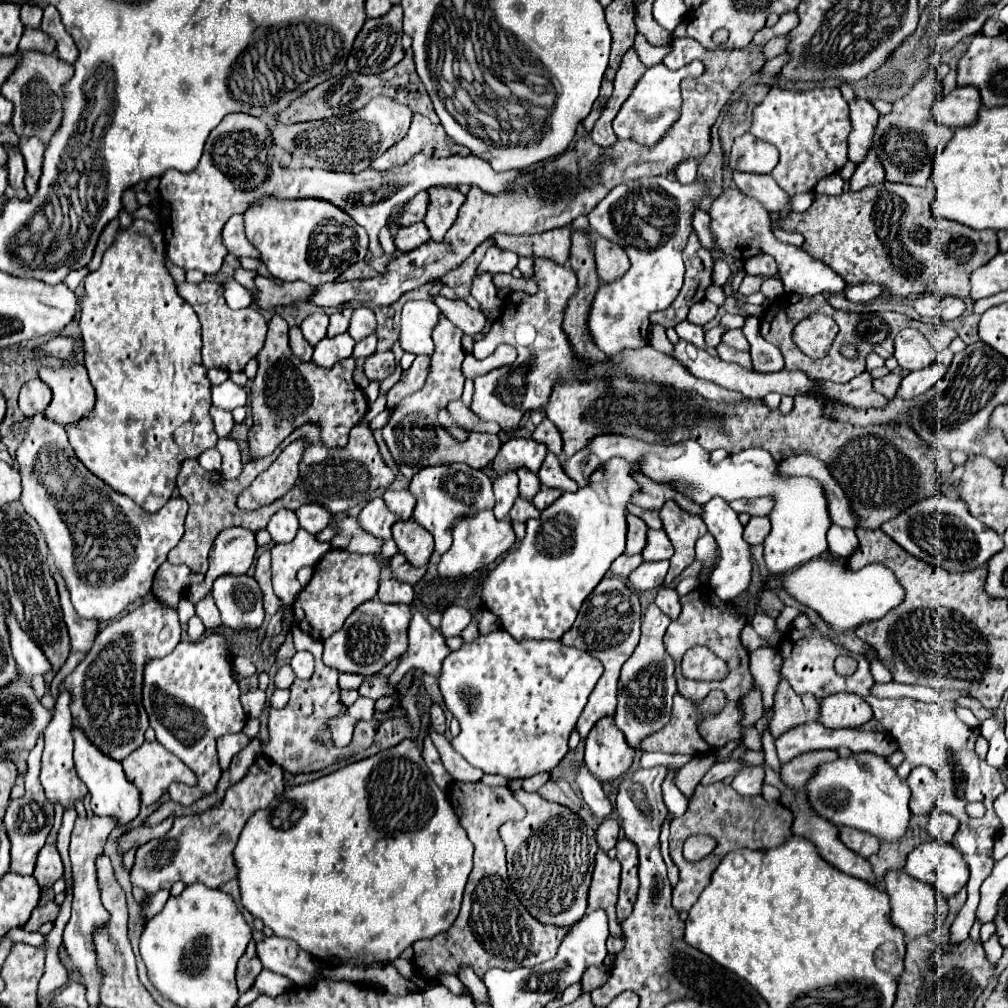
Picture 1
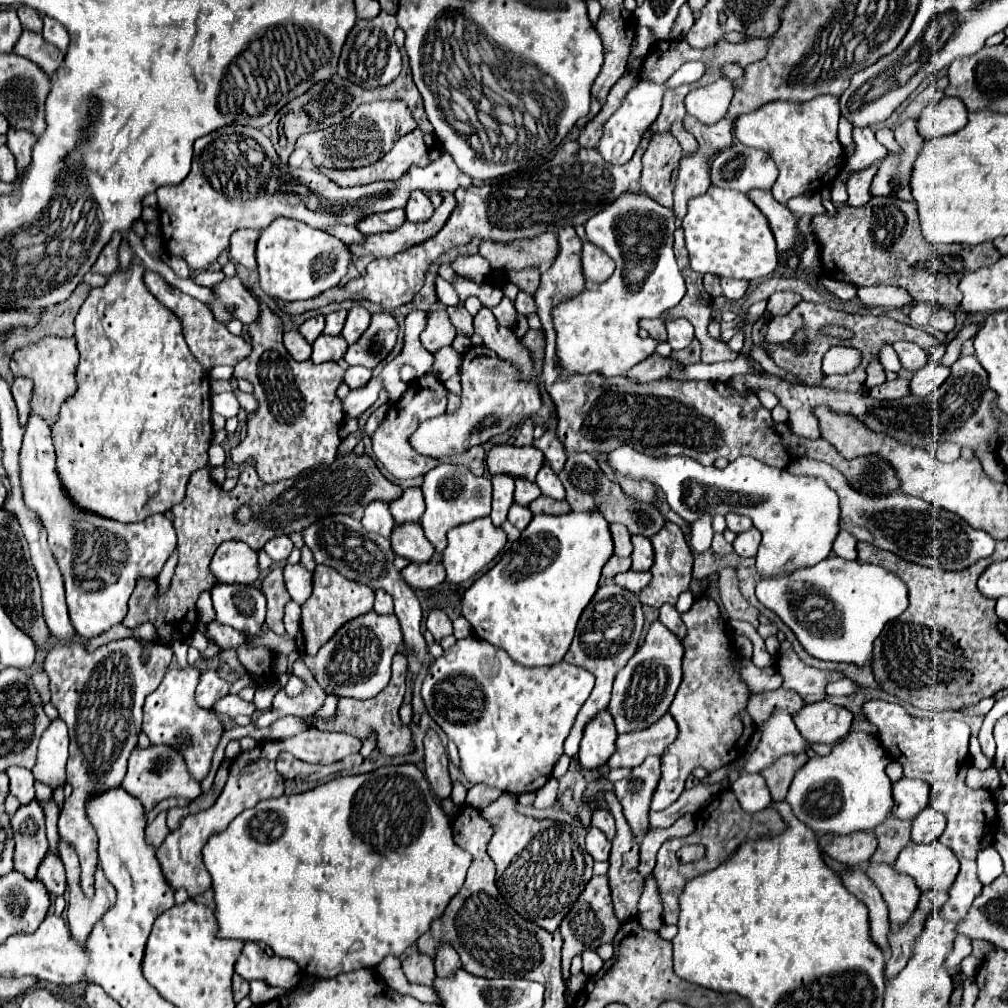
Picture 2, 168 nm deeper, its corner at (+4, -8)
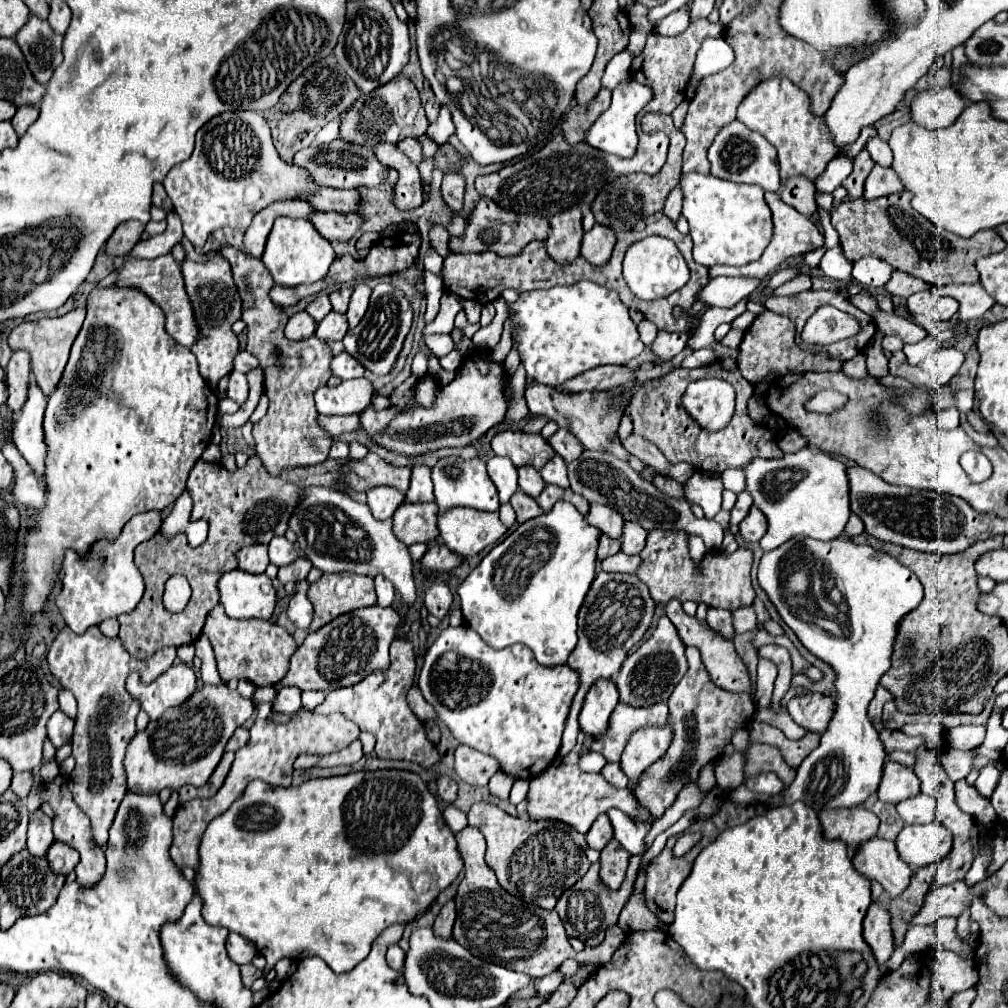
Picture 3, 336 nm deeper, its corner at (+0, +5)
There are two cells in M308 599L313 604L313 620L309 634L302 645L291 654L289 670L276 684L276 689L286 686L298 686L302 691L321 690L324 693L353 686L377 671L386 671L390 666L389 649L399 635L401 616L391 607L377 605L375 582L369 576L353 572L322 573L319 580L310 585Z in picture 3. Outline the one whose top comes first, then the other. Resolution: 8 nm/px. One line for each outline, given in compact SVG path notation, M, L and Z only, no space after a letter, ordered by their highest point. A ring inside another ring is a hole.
M353 572L322 573L319 580L310 585L308 599L313 604L313 620L309 626L312 632L320 630L338 616L377 604L374 579Z
M373 604L338 616L316 632L309 631L302 645L291 654L289 670L276 689L298 686L302 691L327 693L358 684L373 672L388 670L390 645L399 636L401 619L394 608Z

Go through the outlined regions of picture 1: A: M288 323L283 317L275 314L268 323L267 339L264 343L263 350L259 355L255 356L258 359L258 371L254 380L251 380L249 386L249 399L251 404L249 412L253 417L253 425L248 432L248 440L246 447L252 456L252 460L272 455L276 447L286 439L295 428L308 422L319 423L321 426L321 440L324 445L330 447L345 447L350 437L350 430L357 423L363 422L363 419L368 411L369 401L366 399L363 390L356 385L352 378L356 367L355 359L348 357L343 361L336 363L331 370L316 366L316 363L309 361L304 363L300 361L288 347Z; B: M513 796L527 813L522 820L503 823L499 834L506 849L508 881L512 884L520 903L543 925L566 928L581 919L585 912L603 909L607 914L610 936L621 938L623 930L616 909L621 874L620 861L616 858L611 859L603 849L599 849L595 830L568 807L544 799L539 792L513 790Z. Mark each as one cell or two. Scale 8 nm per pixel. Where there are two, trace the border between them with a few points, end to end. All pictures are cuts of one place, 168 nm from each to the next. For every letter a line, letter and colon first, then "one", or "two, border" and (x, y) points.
A: one
B: two, border (599, 849), (594, 855), (594, 866), (587, 892), (586, 908), (588, 910)

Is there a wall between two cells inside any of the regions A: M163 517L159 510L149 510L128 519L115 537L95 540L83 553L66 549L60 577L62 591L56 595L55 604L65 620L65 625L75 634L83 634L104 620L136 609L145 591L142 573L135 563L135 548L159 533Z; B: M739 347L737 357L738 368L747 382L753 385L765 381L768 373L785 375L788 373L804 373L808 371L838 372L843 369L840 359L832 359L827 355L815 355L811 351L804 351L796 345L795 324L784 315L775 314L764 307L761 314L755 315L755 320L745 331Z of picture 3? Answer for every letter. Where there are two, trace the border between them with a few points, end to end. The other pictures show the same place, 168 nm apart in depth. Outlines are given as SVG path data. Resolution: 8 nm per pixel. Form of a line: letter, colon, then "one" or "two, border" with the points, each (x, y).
A: one
B: one

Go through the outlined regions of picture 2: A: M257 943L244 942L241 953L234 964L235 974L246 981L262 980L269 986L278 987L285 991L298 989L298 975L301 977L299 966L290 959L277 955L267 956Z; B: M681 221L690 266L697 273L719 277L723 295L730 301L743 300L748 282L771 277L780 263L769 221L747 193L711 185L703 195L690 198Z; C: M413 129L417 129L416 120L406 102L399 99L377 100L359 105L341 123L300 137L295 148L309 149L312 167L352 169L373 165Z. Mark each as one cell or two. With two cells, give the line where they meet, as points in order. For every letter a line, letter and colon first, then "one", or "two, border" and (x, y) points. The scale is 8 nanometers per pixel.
A: one
B: two, border (720, 278), (733, 277), (748, 281)
C: one

